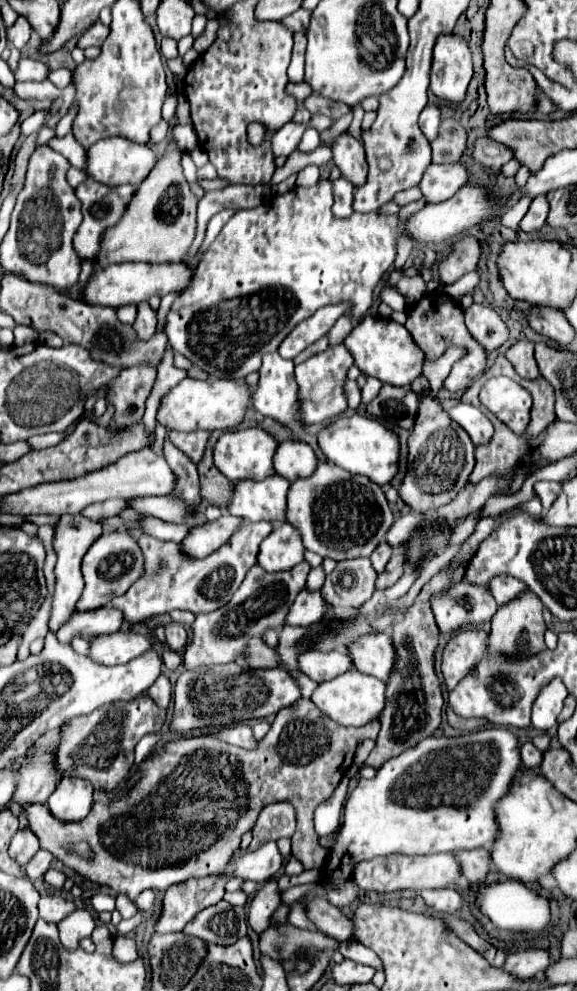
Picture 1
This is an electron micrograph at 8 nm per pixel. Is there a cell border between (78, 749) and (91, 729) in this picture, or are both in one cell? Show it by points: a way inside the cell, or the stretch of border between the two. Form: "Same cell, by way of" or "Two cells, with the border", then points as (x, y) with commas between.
Same cell, by way of (77, 739)

